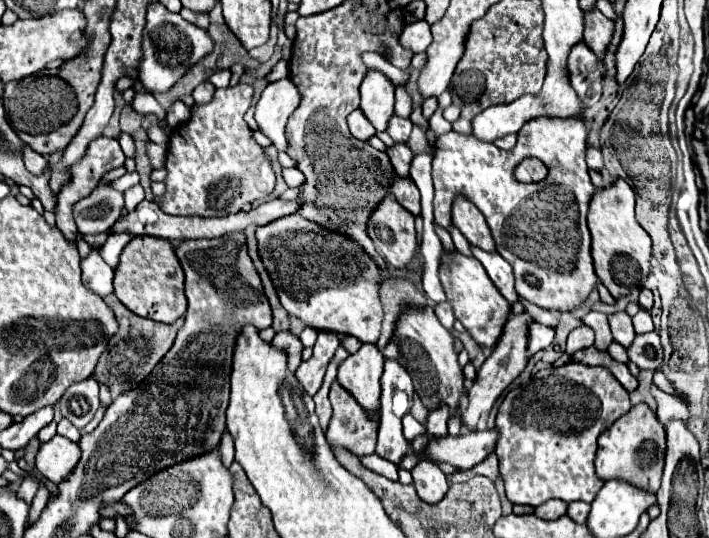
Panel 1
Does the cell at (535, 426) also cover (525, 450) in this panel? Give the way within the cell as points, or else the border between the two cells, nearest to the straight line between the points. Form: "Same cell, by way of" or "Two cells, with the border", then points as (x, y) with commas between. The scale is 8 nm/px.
Same cell, by way of (526, 438)

